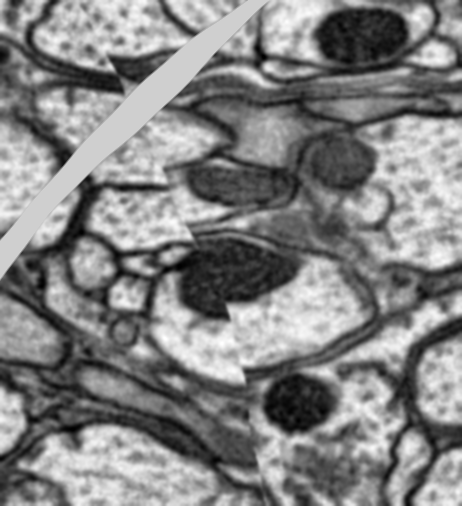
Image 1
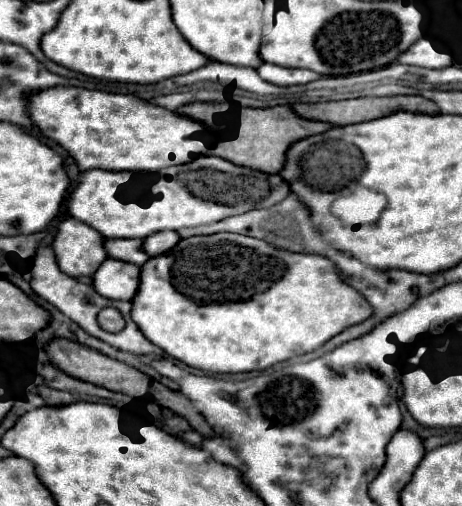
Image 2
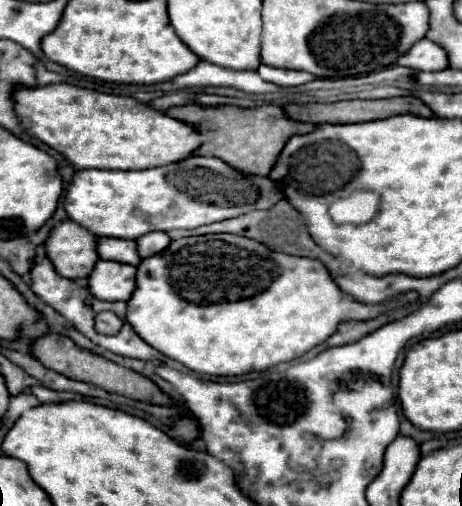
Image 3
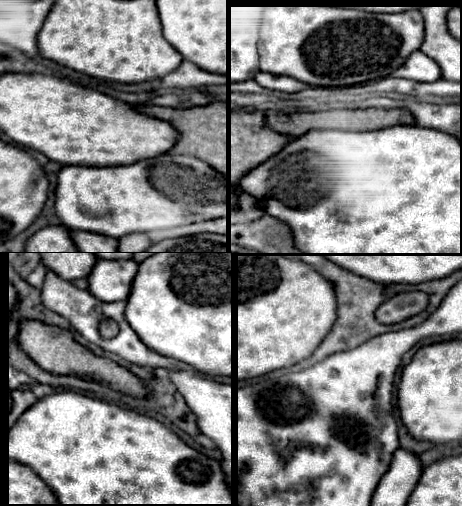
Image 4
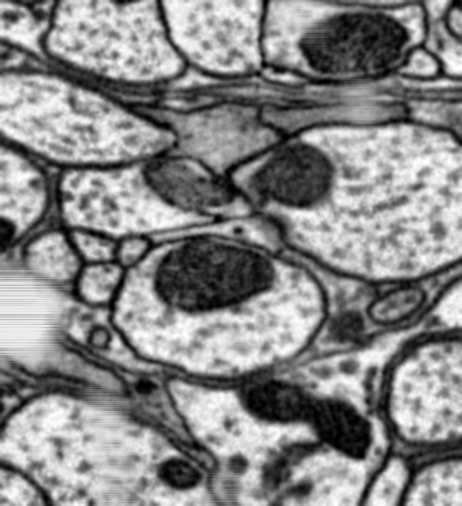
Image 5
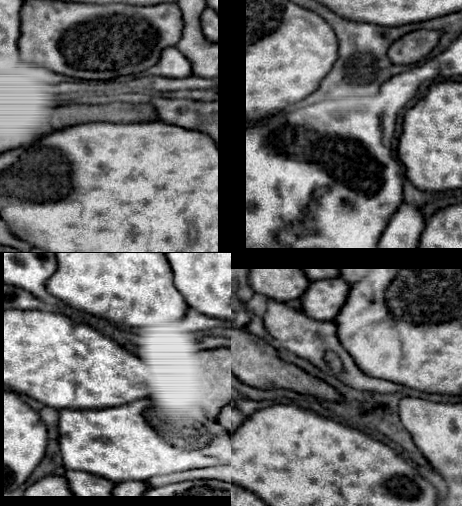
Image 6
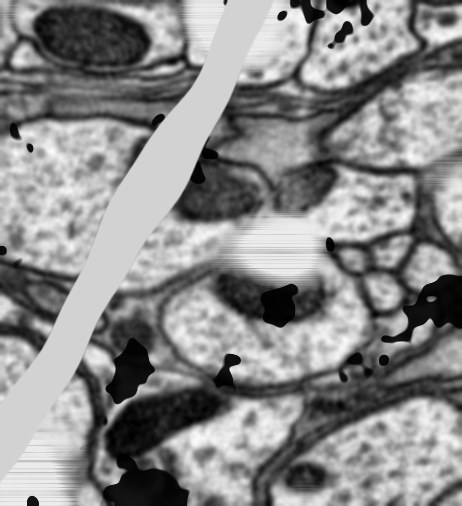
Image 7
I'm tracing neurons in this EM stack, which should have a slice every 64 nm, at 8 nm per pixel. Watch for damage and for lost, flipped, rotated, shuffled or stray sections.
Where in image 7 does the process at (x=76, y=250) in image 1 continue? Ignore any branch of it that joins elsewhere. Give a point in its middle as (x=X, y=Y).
(x=430, y=271)

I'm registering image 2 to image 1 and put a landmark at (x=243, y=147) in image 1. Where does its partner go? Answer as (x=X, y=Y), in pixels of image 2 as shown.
(x=240, y=148)

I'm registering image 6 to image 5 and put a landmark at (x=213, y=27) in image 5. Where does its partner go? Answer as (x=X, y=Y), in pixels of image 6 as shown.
(x=217, y=269)

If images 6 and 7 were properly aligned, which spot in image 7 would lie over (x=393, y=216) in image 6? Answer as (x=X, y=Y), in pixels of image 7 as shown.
(x=98, y=483)

